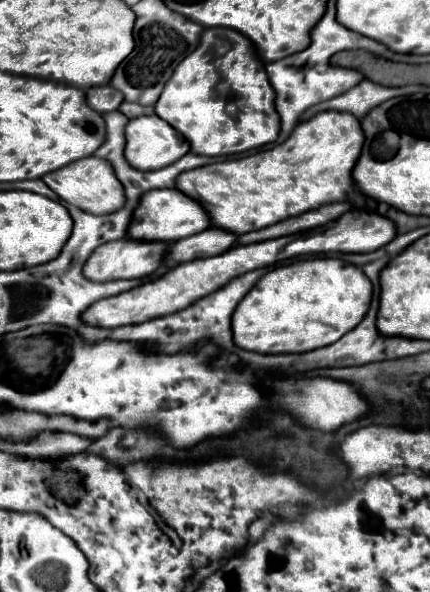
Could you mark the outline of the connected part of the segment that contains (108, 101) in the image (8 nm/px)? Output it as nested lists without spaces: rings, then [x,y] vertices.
[[[101,85],[101,87],[87,89],[87,103],[89,103],[89,93],[91,93],[91,107],[99,113],[115,111],[123,103],[123,93],[119,93],[111,85]]]

